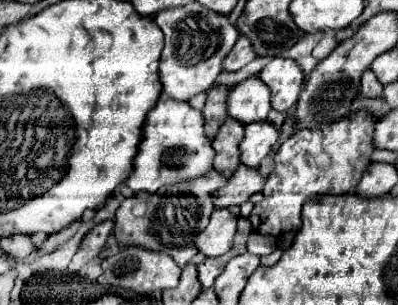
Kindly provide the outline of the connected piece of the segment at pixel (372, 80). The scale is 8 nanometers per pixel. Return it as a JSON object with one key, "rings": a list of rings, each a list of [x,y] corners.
{"rings":[[[366,69],[362,75],[362,85],[360,85],[360,93],[366,97],[378,97],[382,95],[382,83],[376,79],[372,69]]]}

